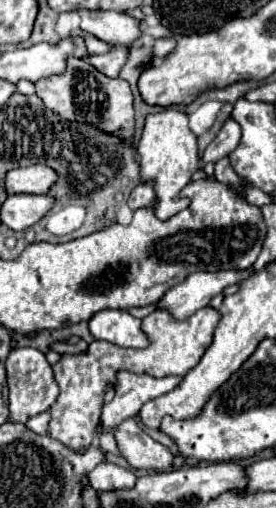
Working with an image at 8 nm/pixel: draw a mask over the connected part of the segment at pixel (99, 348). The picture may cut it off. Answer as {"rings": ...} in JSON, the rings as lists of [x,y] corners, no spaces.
{"rings":[[[210,307],[196,311],[186,321],[174,321],[168,311],[156,309],[146,319],[142,319],[142,331],[150,339],[150,345],[144,349],[124,349],[106,341],[92,341],[88,343],[88,351],[84,353],[64,353],[62,359],[52,365],[60,395],[54,401],[54,407],[50,407],[48,411],[52,415],[48,423],[48,435],[72,449],[84,451],[96,435],[100,411],[104,405],[104,393],[110,385],[116,387],[116,375],[120,369],[126,369],[130,373],[154,375],[158,379],[166,375],[184,377],[200,361],[206,347],[212,343],[218,319],[218,311]]]}

